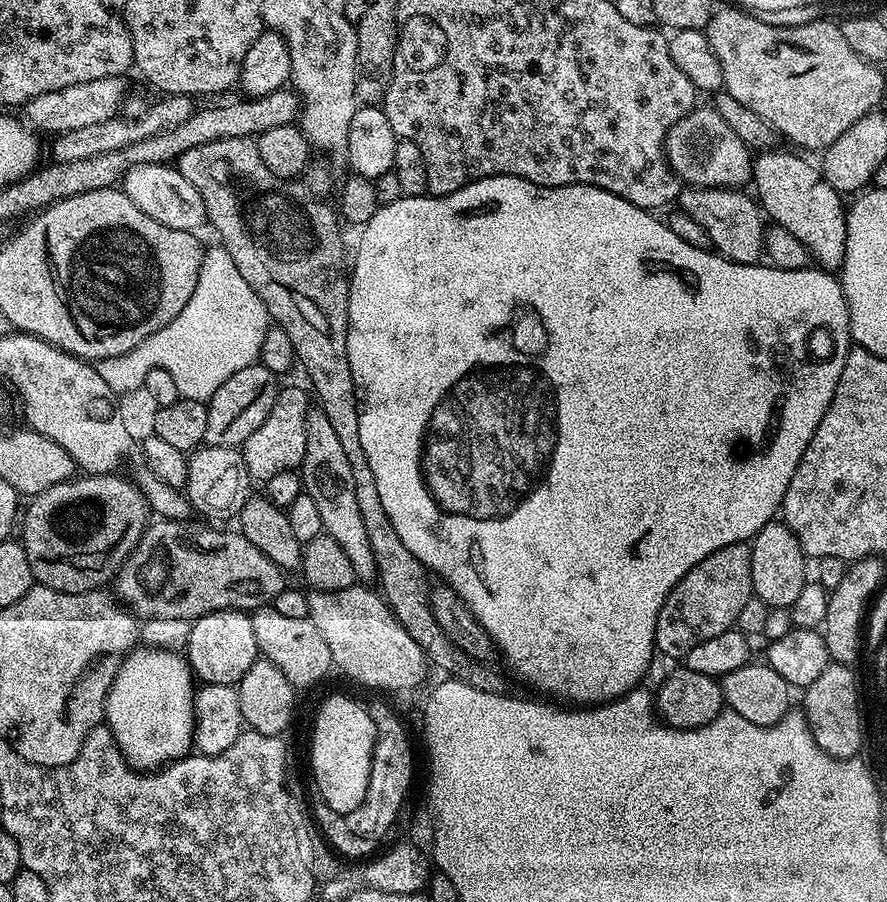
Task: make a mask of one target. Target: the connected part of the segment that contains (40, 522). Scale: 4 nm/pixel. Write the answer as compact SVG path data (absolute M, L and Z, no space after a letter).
M80 474L70 480L50 486L45 492L37 492L31 497L28 509L23 509L24 537L22 543L26 558L30 562L32 579L39 587L53 588L59 592L78 594L93 592L101 584L100 571L112 552L112 547L124 536L124 531L132 524L132 515L145 503L144 493L135 483L116 474Z

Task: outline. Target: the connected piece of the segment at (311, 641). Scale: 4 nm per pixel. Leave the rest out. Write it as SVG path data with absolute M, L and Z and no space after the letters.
M263 606L251 613L252 629L259 655L263 659L274 662L282 674L290 681L293 688L303 690L311 684L316 684L328 668L333 667L330 646L326 646L326 638L322 638L318 626L310 618L289 618L278 614L271 606Z

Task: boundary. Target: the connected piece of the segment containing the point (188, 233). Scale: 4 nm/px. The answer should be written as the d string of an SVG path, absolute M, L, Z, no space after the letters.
M119 187L99 188L93 192L83 192L80 196L64 196L49 204L40 212L40 215L44 217L44 228L48 228L46 235L48 256L54 269L55 279L59 281L63 291L66 293L66 304L70 309L70 314L72 310L72 320L76 323L76 328L80 331L81 338L88 343L89 354L87 353L87 355L93 361L114 358L115 356L125 356L127 352L132 350L134 346L141 344L152 332L165 328L174 318L178 318L178 314L182 314L182 306L186 306L186 302L190 302L190 294L194 294L194 286L198 282L200 264L204 260L205 245L200 245L199 238L188 228L162 226L154 218L150 218L150 214L142 211L128 197L127 192Z

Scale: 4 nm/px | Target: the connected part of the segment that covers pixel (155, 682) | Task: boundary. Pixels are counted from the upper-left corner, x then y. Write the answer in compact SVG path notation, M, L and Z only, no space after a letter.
M137 646L120 661L112 689L104 700L104 720L129 764L138 770L159 770L193 751L197 691L192 666L179 651Z

